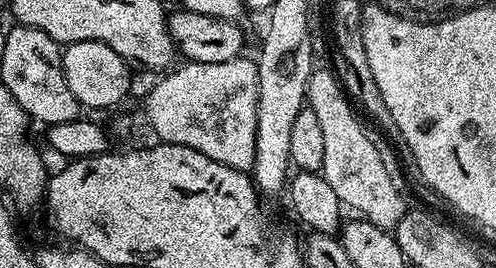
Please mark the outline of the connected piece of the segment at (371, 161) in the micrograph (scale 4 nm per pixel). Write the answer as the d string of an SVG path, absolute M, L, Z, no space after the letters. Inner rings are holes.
M315 67L308 78L305 103L316 114L324 133L324 162L320 174L328 182L328 186L336 190L349 211L350 208L354 211L351 213L387 230L397 228L400 218L404 218L408 211L408 204L402 197L401 190L394 185L394 180L382 161L381 150L362 129L341 82L328 69Z

